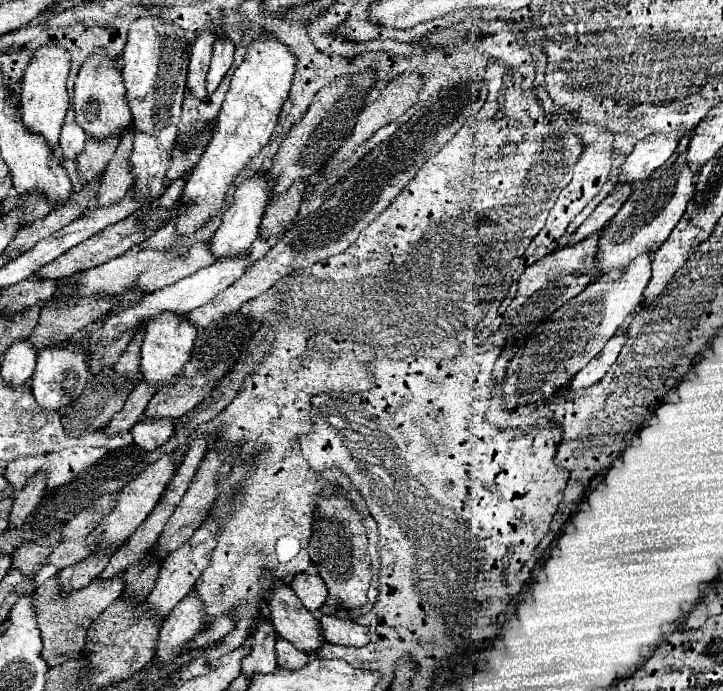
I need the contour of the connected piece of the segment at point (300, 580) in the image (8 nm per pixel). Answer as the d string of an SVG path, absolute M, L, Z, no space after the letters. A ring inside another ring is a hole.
M297 574L291 582L291 588L295 590L295 594L309 612L317 612L327 600L327 586L321 580L321 576Z

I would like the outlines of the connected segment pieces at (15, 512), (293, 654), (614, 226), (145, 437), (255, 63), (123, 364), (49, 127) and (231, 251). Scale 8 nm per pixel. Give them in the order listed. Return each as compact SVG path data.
M41 474L39 478L27 482L23 490L13 494L13 508L11 508L9 528L21 526L35 512L35 506L43 498L43 492L45 492L45 480L43 480L43 474Z
M277 638L275 650L277 650L277 662L279 662L279 666L285 666L289 670L299 670L309 660L309 656L303 650L291 646L285 638Z
M679 146L675 156L671 156L663 166L659 166L645 182L637 184L621 210L607 222L605 232L601 232L599 250L595 254L595 278L607 276L613 270L625 270L627 264L631 264L639 254L653 254L669 238L671 230L683 216L685 206L693 196L695 180L697 174L693 174L685 166L685 150L683 146Z
M141 420L137 422L133 428L131 428L131 434L133 434L133 440L135 444L149 452L149 450L157 450L159 446L163 446L165 442L169 442L169 438L173 436L173 422L171 420Z
M259 38L249 46L243 64L231 76L231 86L217 114L211 140L197 166L191 168L185 176L185 188L175 216L175 236L193 236L223 210L233 180L271 138L281 106L289 96L295 62L297 60L287 50L287 46L275 38Z
M133 338L131 344L127 346L127 350L123 352L123 356L117 360L117 364L113 366L117 370L117 374L123 374L125 378L131 378L135 384L139 380L139 360L141 360L141 344L143 338Z
M43 46L35 52L33 62L27 66L23 82L21 82L21 116L27 130L33 134L43 136L51 152L57 152L59 148L59 134L63 126L63 118L69 108L69 94L65 88L67 76L69 76L71 58L61 46Z
M253 176L249 180L243 180L237 190L235 190L235 196L233 196L233 202L231 206L223 212L221 216L221 226L217 228L217 232L213 234L209 246L211 246L211 252L217 260L225 260L225 258L239 258L239 256L247 256L251 254L251 244L253 240L259 236L259 222L263 218L263 212L265 212L265 206L267 206L267 194L269 194L269 188L271 182L265 176Z

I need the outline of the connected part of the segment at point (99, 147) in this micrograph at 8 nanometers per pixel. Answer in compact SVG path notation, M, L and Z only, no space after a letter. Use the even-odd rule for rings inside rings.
M117 138L115 140L107 140L103 144L87 140L83 156L79 156L79 160L77 160L77 174L85 182L91 182L97 174L101 174L105 170L107 162L111 160L111 156L117 150L117 144L119 144Z

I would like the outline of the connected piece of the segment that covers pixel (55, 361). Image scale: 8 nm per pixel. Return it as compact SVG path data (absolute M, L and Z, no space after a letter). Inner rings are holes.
M69 342L65 346L55 346L55 348L45 348L39 352L37 356L37 368L35 374L31 378L31 392L37 400L37 404L45 410L61 410L65 406L69 406L87 386L87 358L83 354L73 352L73 348L69 346Z

